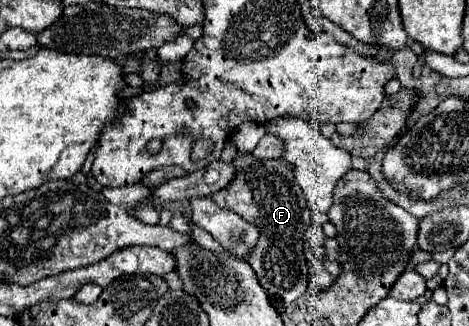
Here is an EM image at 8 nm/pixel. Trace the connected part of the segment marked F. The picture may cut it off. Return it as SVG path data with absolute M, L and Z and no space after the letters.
M236 155L236 183L228 187L228 191L218 191L212 195L220 207L230 209L244 219L256 223L260 227L260 243L248 257L248 263L258 275L260 285L270 293L282 297L288 305L296 301L308 289L308 265L302 253L306 229L312 223L312 211L304 199L300 187L292 179L292 169L288 169L286 161L282 159L268 159L260 163L252 163L248 155Z

